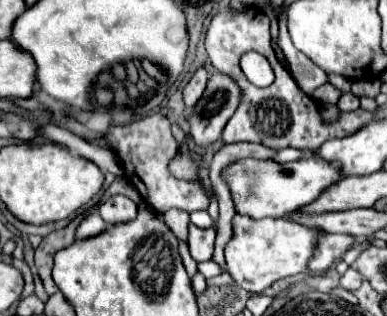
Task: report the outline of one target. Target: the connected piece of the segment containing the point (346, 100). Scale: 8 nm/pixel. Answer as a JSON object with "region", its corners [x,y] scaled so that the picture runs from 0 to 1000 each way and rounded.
{"region":[[[886,294],[876,307],[871,332],[881,351],[917,351],[917,345],[928,345],[928,307],[917,307],[912,294]]]}

